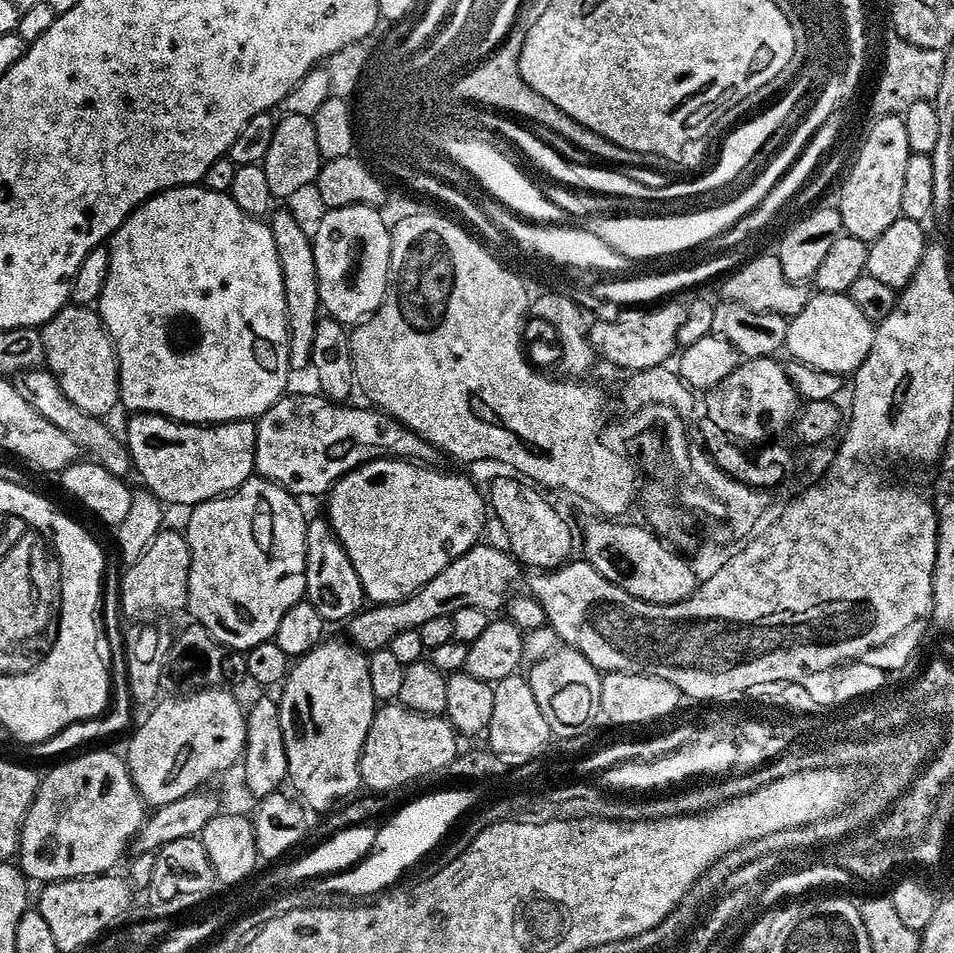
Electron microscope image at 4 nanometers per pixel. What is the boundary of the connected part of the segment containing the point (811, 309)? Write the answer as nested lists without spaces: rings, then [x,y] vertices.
[[[820,292],[809,299],[802,314],[791,317],[786,352],[787,355],[792,355],[793,361],[847,377],[849,374],[855,374],[862,362],[866,362],[874,346],[875,337],[874,322],[866,318],[866,314],[858,310],[858,306],[854,306],[847,294],[839,296]]]

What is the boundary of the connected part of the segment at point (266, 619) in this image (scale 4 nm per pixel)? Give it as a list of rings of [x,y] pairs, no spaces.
[[[253,478],[245,482],[235,492],[220,496],[217,500],[208,500],[204,504],[197,504],[191,509],[192,517],[188,520],[188,528],[186,527],[188,545],[192,551],[187,611],[192,612],[191,619],[199,624],[205,632],[211,634],[212,639],[225,649],[237,648],[240,654],[246,654],[252,648],[275,641],[278,626],[282,626],[282,618],[286,618],[286,614],[290,614],[290,610],[294,610],[294,606],[305,603],[308,595],[308,587],[306,586],[306,534],[308,533],[309,517],[304,516],[300,504],[301,501],[282,486],[263,478]]]

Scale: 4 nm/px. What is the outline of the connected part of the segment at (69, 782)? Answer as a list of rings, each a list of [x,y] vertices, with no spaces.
[[[92,752],[89,756],[80,756],[77,760],[72,760],[69,764],[60,764],[49,776],[45,775],[40,782],[40,789],[36,795],[36,801],[30,806],[30,810],[24,819],[24,829],[20,832],[20,850],[18,853],[18,867],[29,881],[41,880],[41,885],[47,886],[62,880],[82,880],[86,876],[102,876],[113,871],[112,868],[132,847],[132,841],[144,828],[146,819],[146,805],[144,799],[140,797],[140,792],[136,789],[136,783],[132,780],[132,774],[128,770],[127,763],[120,760],[112,752]]]

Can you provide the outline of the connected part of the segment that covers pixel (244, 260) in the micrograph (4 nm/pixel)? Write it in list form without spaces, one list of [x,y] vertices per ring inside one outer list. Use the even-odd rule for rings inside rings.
[[[206,186],[171,188],[169,192],[153,196],[132,213],[132,217],[112,235],[110,251],[110,278],[106,278],[106,290],[100,295],[98,311],[116,346],[116,360],[120,364],[120,402],[125,409],[129,408],[129,413],[165,416],[167,420],[201,426],[256,422],[285,396],[290,377],[286,286],[278,246],[267,223],[247,216],[227,192],[212,192]]]

